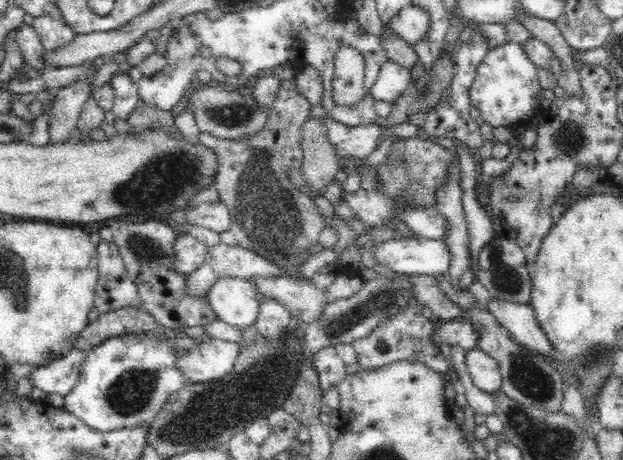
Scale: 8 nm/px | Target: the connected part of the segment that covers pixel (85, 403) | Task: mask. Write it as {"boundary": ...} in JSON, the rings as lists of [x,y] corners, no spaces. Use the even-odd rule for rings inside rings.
{"boundary":[[[165,328],[152,334],[126,333],[108,338],[99,346],[90,349],[85,353],[86,358],[81,364],[79,379],[68,394],[63,396],[64,410],[100,432],[149,426],[160,415],[171,394],[178,392],[186,383],[190,383],[184,371],[176,365],[179,351],[169,337],[169,331]]]}

